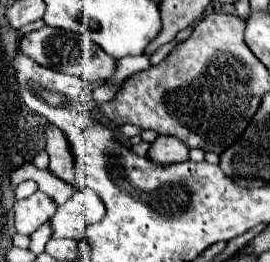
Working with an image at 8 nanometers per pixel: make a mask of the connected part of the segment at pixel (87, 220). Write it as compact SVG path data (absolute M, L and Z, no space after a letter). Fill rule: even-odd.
M78 188L74 196L58 206L50 226L56 238L72 238L76 242L82 240L86 226L100 222L106 214L102 198L90 188Z

